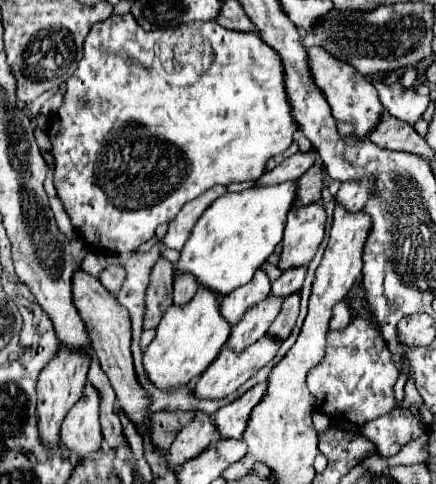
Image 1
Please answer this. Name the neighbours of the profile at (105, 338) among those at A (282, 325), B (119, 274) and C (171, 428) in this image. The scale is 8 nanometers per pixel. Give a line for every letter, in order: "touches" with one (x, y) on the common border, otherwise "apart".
A: apart
B: touches (106, 288)
C: touches (149, 433)

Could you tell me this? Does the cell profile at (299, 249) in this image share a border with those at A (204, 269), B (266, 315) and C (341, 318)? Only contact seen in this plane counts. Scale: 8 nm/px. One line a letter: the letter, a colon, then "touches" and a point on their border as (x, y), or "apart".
A: touches (285, 223)
B: apart
C: apart

